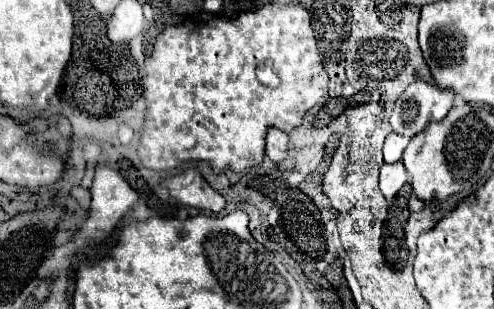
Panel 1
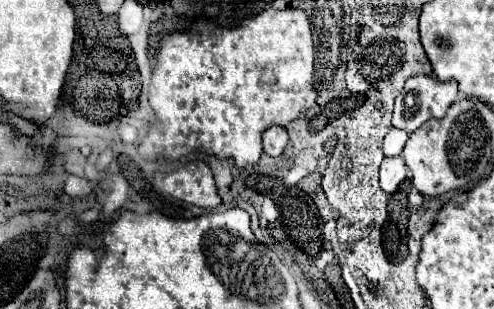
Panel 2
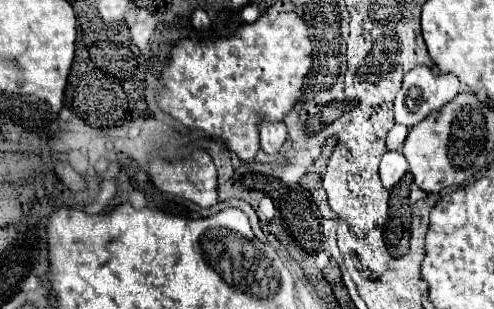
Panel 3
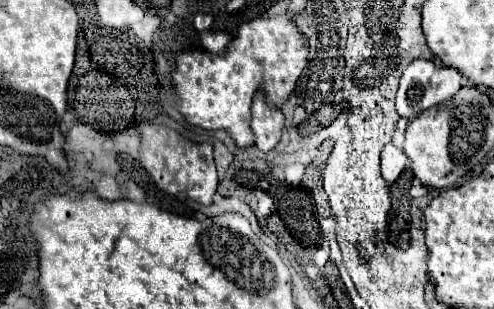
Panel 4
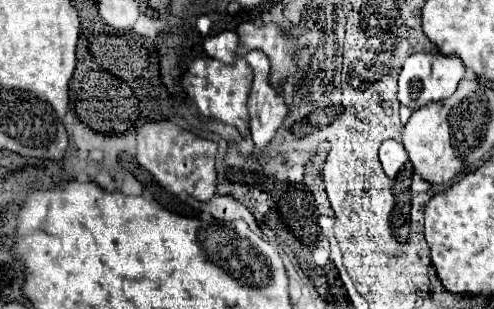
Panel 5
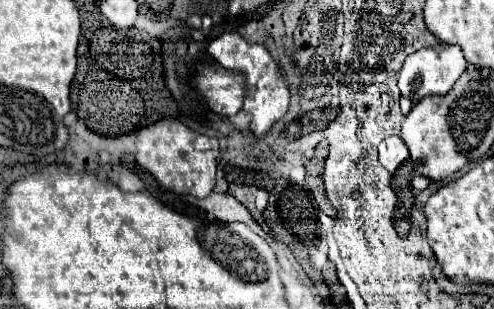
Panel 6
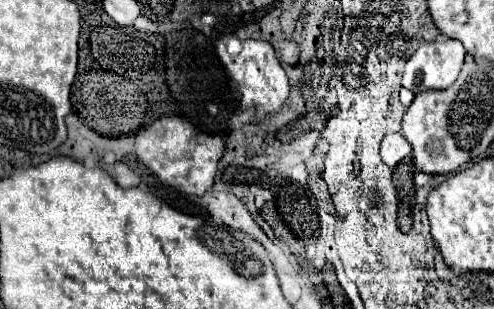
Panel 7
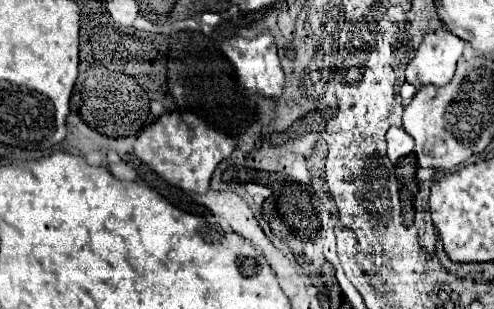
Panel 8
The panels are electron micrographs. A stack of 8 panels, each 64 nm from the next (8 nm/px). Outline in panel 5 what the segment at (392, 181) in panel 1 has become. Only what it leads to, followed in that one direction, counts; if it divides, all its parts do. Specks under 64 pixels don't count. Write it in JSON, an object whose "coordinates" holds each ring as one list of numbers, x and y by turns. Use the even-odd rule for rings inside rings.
{"coordinates":[[398,140,382,142,382,146,380,146,380,162,382,162,382,168,388,174,388,178,394,178,396,172,406,164,406,160,408,160,408,154,404,152,402,142,398,142]]}

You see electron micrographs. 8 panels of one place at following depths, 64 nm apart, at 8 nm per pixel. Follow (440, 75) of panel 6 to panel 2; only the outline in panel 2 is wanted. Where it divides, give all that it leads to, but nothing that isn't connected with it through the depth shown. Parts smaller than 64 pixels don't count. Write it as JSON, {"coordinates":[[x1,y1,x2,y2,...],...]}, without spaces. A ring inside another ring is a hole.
{"coordinates":[[416,74,406,80,404,90,396,96,392,124,414,132,430,118,442,118,458,96,456,80,440,82,434,74]]}

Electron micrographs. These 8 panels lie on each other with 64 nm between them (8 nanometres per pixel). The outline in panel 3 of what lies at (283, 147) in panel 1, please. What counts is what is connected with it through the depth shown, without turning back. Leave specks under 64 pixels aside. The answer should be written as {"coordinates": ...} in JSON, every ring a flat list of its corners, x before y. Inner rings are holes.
{"coordinates":[[260,122,258,124,260,132,260,148,266,154,276,154,280,146,286,140,286,124,284,122]]}

